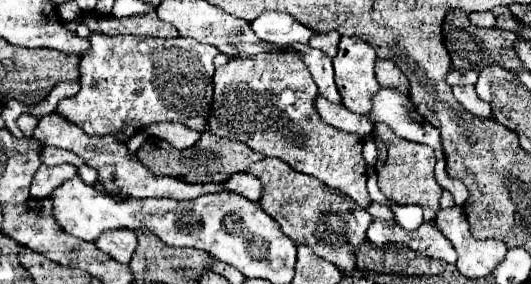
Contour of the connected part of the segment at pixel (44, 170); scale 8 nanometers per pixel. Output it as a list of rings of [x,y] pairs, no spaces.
[[[41,164],[31,182],[31,198],[35,198],[35,200],[47,198],[49,192],[53,192],[53,188],[57,188],[59,184],[63,184],[65,180],[69,180],[73,176],[77,176],[77,168],[71,164],[61,164],[61,166],[53,166],[53,168]]]

